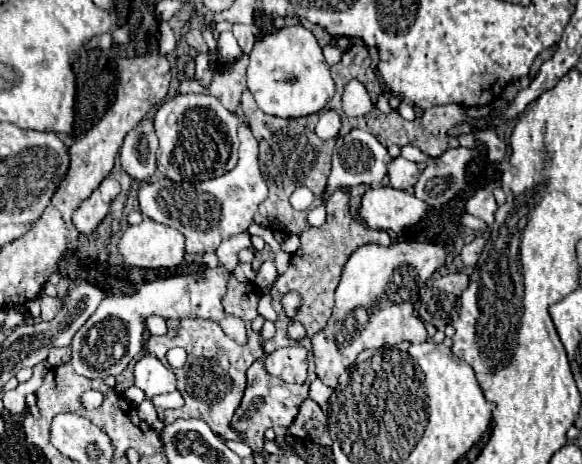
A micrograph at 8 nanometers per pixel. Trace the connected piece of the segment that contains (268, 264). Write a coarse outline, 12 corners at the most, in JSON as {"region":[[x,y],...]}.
{"region":[[264,261],[256,287],[268,293],[276,281],[274,261]]}

